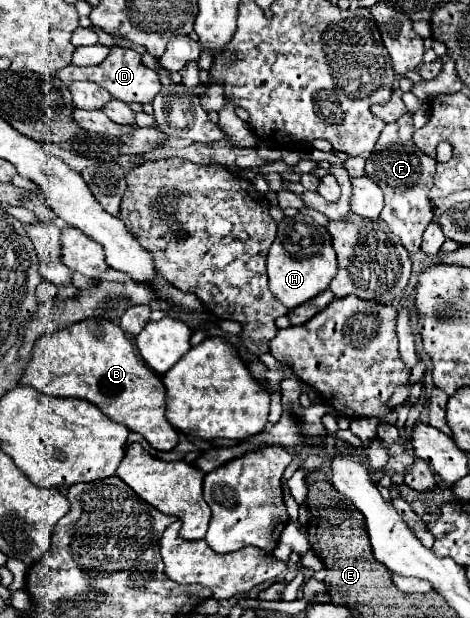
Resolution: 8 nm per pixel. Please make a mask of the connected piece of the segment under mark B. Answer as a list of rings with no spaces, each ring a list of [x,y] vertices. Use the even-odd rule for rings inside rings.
[[[85,319],[43,335],[33,347],[33,357],[25,367],[21,383],[53,397],[87,399],[109,419],[141,433],[159,451],[171,451],[179,443],[179,433],[165,417],[167,405],[161,377],[139,363],[123,329],[113,321]]]

